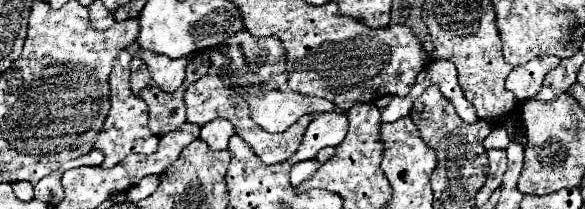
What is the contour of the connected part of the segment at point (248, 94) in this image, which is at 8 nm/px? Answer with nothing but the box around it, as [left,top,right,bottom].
[220,30,320,132]

